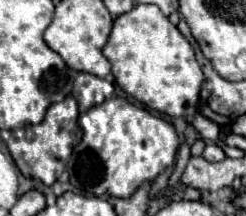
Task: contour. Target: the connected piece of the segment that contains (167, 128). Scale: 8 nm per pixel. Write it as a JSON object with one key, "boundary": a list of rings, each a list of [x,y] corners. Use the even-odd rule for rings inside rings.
{"boundary":[[[109,98],[103,104],[89,108],[85,114],[79,116],[79,124],[83,128],[81,142],[73,148],[73,174],[71,184],[81,188],[93,196],[117,196],[129,198],[143,182],[153,182],[165,168],[175,162],[175,154],[179,148],[179,138],[171,122],[153,116],[147,108],[129,102],[127,98]]]}

